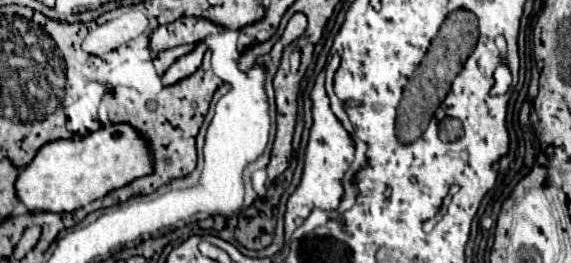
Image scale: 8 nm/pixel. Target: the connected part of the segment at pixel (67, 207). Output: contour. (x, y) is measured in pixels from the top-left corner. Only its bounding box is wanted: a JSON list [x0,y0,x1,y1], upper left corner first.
[18,123,152,213]

